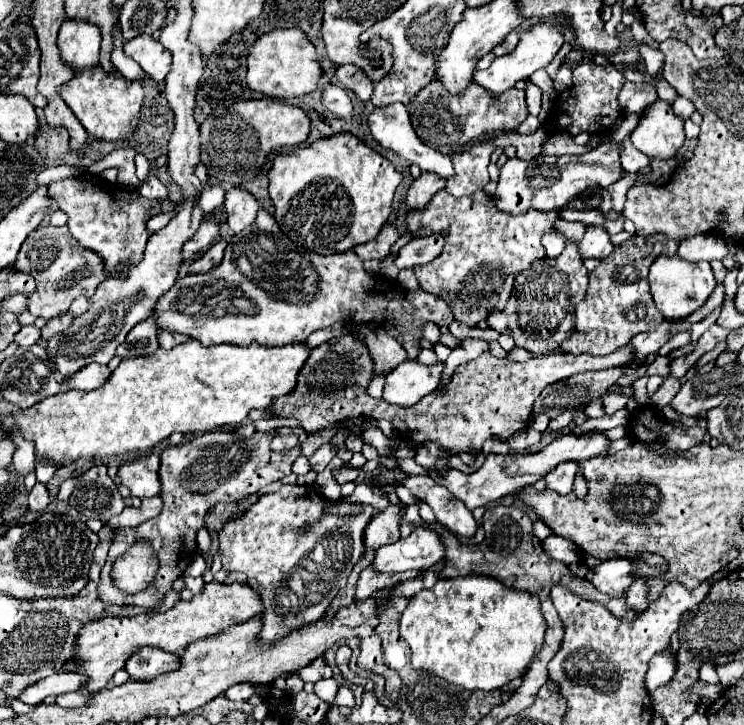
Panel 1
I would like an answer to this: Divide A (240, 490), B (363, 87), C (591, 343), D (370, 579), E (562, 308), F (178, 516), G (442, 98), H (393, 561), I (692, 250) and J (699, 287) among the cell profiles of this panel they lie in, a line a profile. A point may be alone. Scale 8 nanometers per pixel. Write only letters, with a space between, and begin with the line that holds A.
A F
B
C
D
E
G
H
I
J

